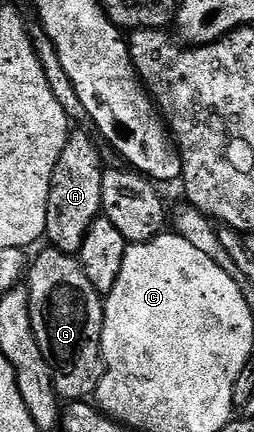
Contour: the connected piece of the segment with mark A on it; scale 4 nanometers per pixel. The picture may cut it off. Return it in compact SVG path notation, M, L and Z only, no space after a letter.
M75 129L68 134L65 149L61 151L61 157L57 157L57 165L53 169L53 177L49 185L49 205L47 206L47 233L46 242L54 250L63 251L67 255L78 256L79 250L85 245L85 237L89 233L89 229L93 225L93 221L100 218L103 210L103 202L101 201L101 185L103 184L103 173L105 162L99 156L100 144L90 139L83 132L83 129Z

